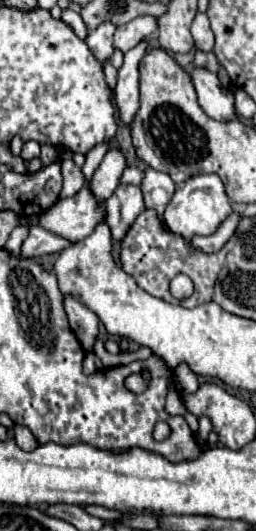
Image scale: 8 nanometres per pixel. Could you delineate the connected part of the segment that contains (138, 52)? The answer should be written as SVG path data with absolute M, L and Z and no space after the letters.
M140 42L136 48L124 54L124 64L118 70L118 86L114 90L114 102L118 106L118 116L124 124L132 124L140 104L138 104L138 64L146 54L148 42Z

